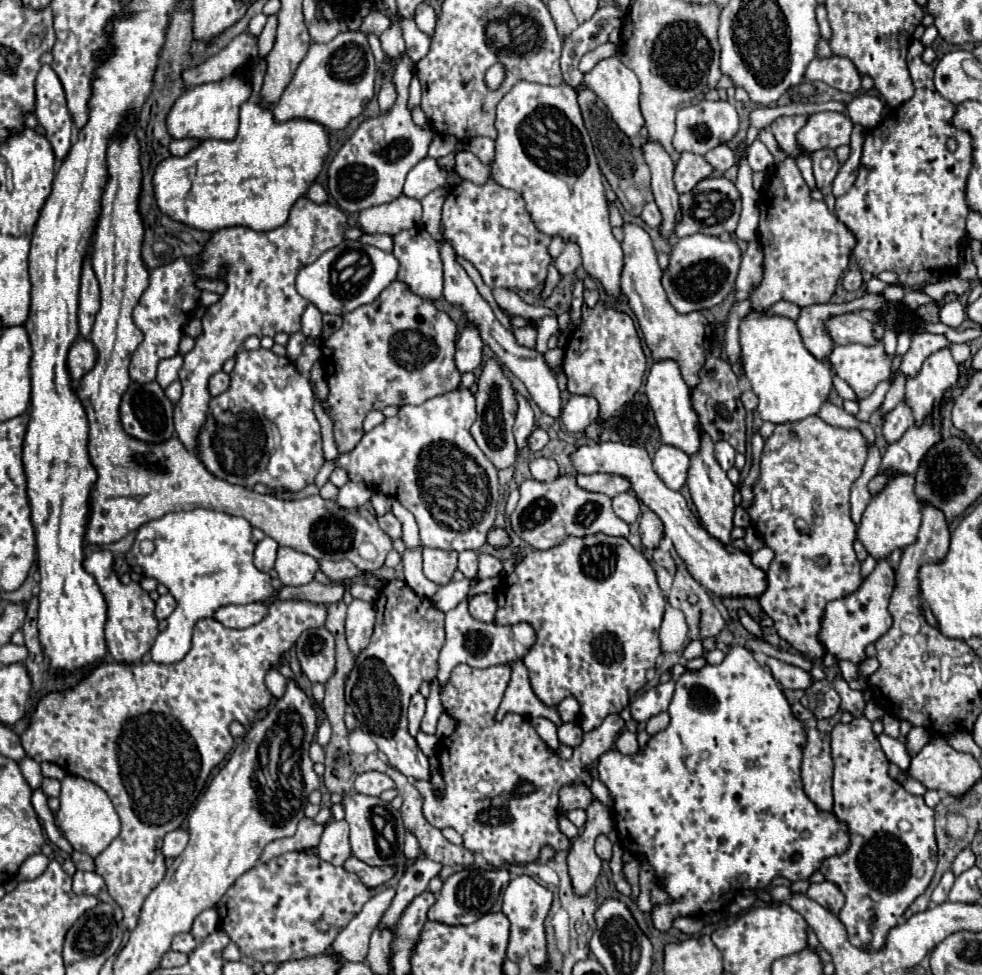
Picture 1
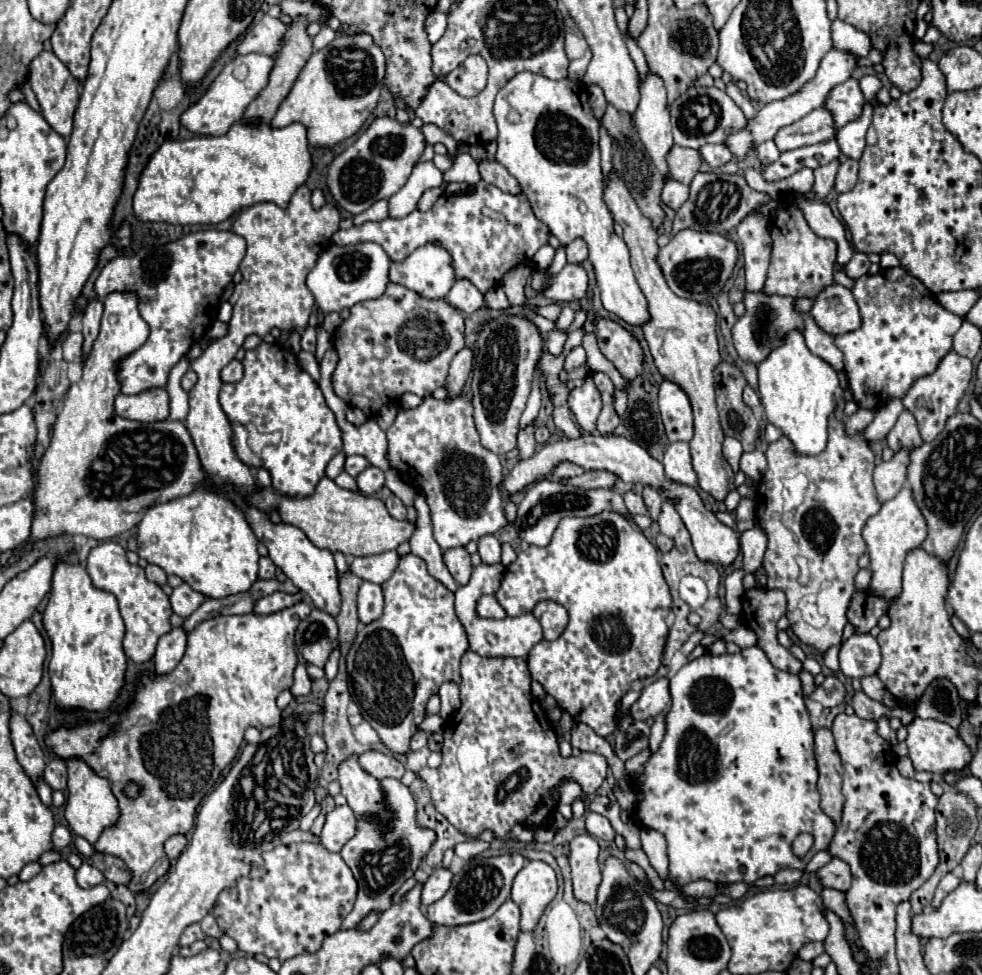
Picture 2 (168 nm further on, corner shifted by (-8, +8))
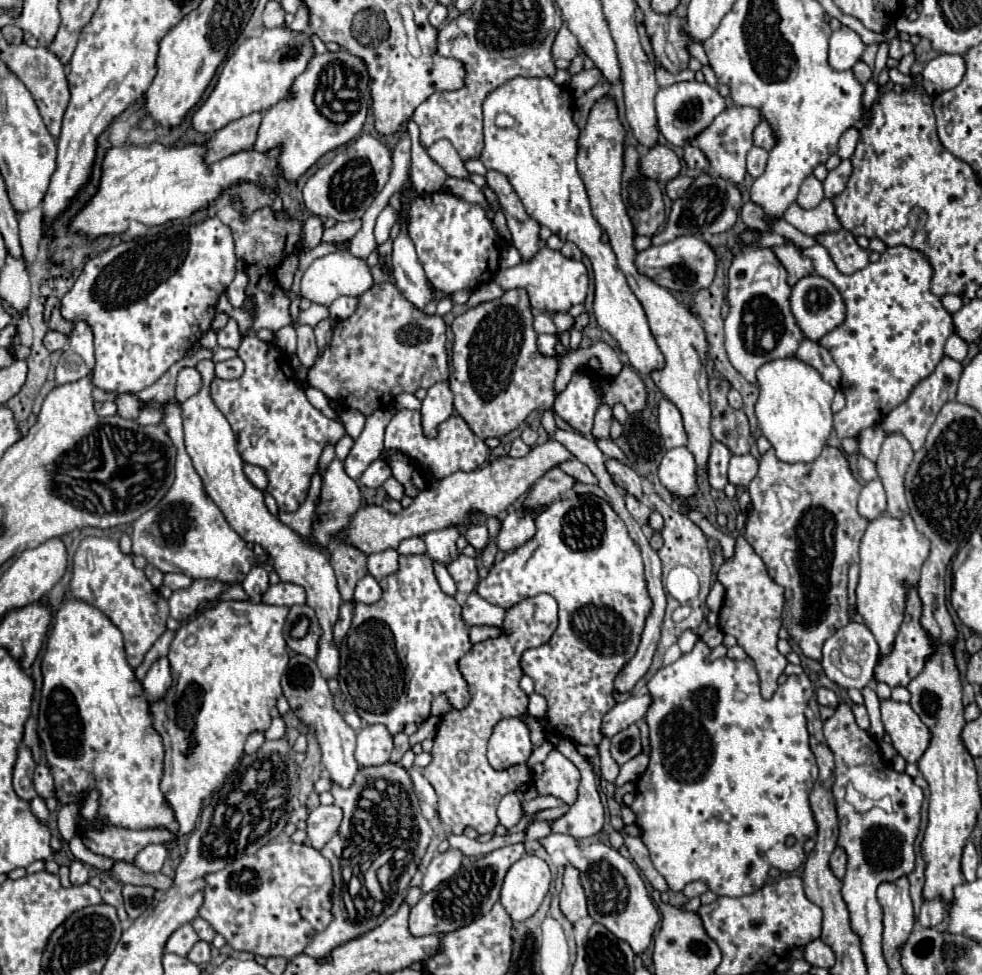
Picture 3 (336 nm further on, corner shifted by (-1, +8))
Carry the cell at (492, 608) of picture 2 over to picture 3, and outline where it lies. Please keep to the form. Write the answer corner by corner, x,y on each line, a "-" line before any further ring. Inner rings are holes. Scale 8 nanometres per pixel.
471,592
465,606
463,606
463,622
467,626
501,626
505,618
505,610
501,606
495,606
487,600
483,600
477,592

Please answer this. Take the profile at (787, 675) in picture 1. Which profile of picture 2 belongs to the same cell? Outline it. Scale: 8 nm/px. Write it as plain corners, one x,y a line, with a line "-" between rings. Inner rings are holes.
754,586
754,588
750,588
750,590
744,592
740,622
742,622
746,628
754,630
754,634
756,634
756,638
758,638
756,646
766,652
766,656
768,656
768,660
772,662
774,668
784,670
784,672
790,672
790,674
798,674
798,672
802,670
802,662
796,660
796,658
790,654
790,650
786,650
784,646
780,646
780,644
778,644
778,638
776,638
776,634
778,634
776,624
778,624
780,616
784,616
784,614
786,614
786,596
784,596
782,590
768,590
768,588
762,588
762,586

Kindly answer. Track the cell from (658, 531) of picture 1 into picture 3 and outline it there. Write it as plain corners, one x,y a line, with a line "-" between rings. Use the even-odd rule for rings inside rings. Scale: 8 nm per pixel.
609,460
605,466
607,466
607,472
611,474
611,478
613,478
613,482
615,482
617,486
625,488
625,492
633,494
637,500
643,500
641,476
639,476
635,470
627,468
625,464
621,464
621,462
617,462
617,460

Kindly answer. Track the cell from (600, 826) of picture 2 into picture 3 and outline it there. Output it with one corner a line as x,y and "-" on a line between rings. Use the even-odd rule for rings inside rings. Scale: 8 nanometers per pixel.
561,740
557,750
569,758
581,770
581,784
579,784
579,798
569,808
569,812
561,818
549,820
551,832
569,834
573,838
589,838
601,832
603,828
603,806
599,792
595,788
595,774
591,764
577,752
571,740

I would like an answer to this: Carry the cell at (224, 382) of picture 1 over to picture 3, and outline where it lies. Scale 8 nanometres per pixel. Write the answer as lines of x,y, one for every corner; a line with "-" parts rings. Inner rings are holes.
231,358
231,360
215,364
215,376
217,378
233,380
233,378
241,378
241,374
243,374
243,362
241,362
241,358

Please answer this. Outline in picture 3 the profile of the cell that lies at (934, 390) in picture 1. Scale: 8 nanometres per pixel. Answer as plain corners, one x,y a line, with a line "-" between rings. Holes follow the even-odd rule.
943,356
943,360
937,364
937,368
933,370
931,376
927,376
925,380
921,380
913,392
909,394
909,398
899,404
897,408
893,408
885,418
883,418
883,428
887,434
893,434
893,432
901,432
913,446
913,450
919,450
923,444
925,444
925,438
927,438
927,432
929,428
933,426
935,418
937,418
937,412
949,402
949,400
955,400
955,392
957,392
957,384
959,384
959,378
961,378
961,372
963,372
963,366
959,362
955,362
953,358
949,356

